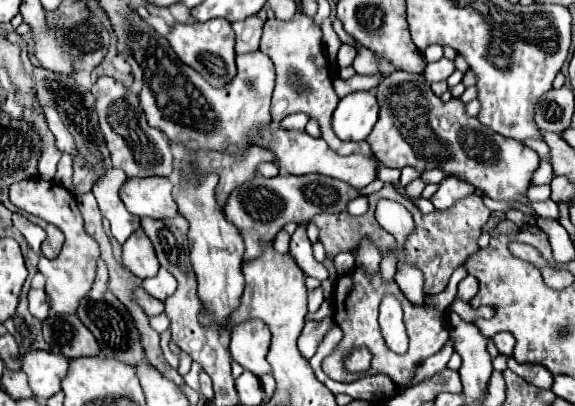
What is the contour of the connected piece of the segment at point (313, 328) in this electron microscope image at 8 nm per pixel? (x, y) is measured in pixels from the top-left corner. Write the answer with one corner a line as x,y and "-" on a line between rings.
325,317
323,321
307,321
299,339
297,339
297,347
301,349
301,355
305,359
311,359
317,351
317,345
321,343
323,335
327,329
331,329
335,325
335,321
331,317

